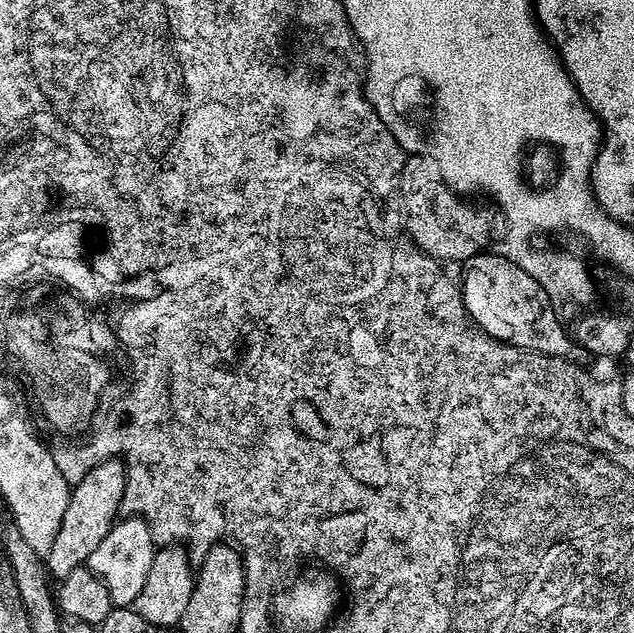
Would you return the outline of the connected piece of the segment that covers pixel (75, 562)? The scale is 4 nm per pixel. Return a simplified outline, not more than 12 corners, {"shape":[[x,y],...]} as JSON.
{"shape":[[97,464],[71,486],[45,556],[52,579],[93,556],[120,517],[127,468]]}

